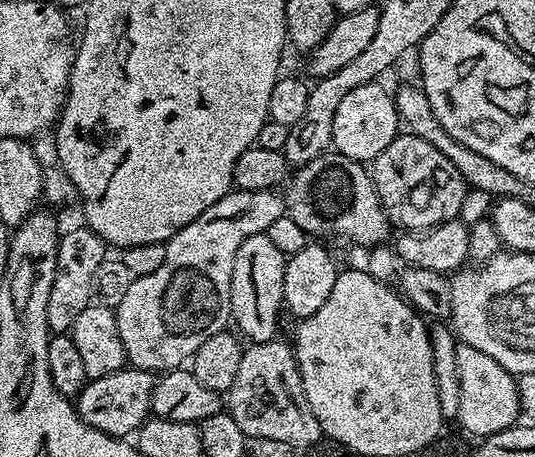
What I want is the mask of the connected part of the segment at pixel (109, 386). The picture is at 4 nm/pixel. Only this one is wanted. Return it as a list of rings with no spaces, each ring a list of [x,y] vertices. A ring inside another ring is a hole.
[[[127,366],[118,372],[104,374],[104,378],[91,380],[82,387],[76,397],[78,417],[88,426],[109,436],[129,437],[137,433],[151,415],[150,399],[155,379],[153,371]]]

